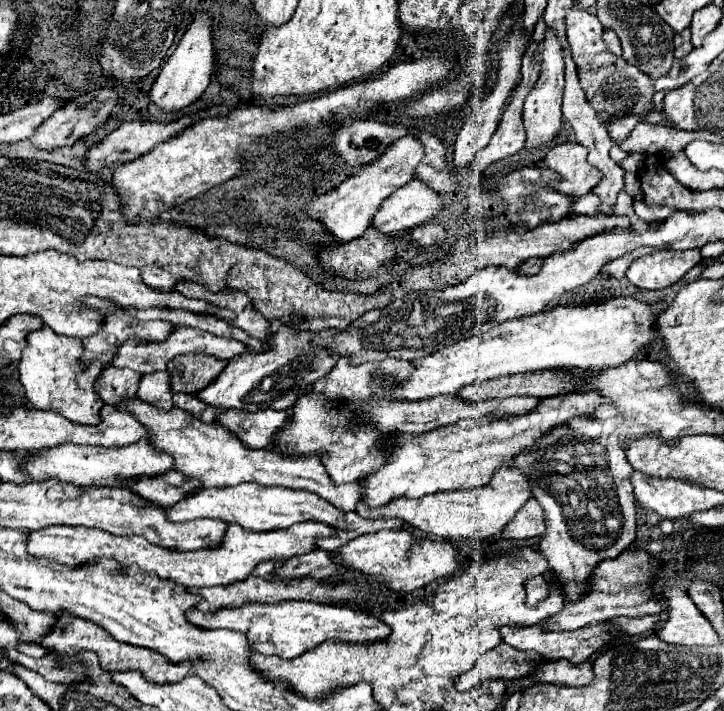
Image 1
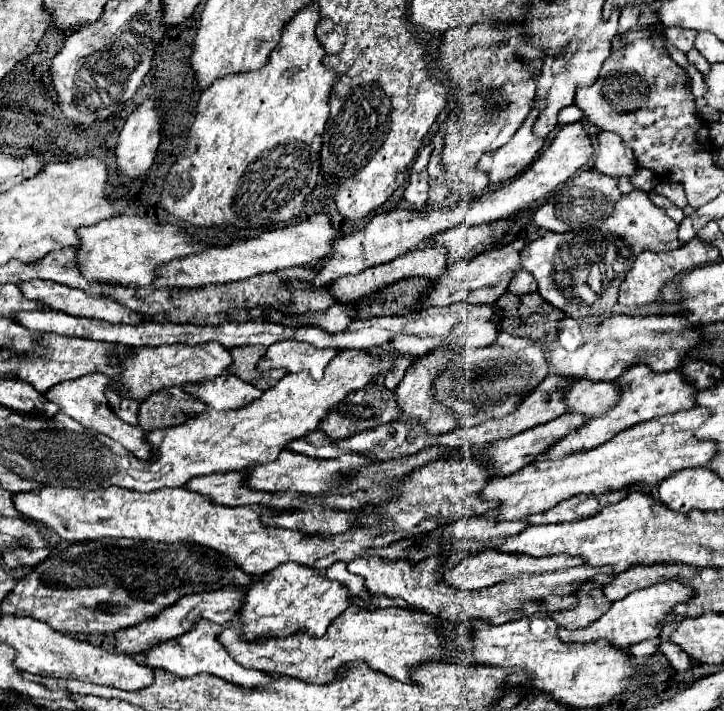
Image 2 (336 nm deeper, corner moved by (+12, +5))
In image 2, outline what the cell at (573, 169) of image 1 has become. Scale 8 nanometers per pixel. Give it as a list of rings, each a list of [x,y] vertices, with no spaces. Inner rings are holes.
[[[600,131],[598,133],[598,159],[594,163],[594,169],[598,169],[604,175],[610,177],[630,177],[636,173],[636,159],[632,149],[622,145],[620,137],[614,133]]]

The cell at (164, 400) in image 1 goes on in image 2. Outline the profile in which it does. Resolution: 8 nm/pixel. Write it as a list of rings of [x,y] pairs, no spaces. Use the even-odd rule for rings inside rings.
[[[170,387],[168,391],[156,391],[156,395],[150,395],[144,403],[140,403],[138,425],[144,431],[172,427],[184,423],[188,413],[194,417],[196,411],[204,411],[204,403],[198,397],[184,393],[180,387]]]

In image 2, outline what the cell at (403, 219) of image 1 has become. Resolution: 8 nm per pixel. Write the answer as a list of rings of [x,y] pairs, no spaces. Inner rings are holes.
[[[316,213],[302,223],[288,225],[282,229],[264,231],[258,239],[236,241],[230,247],[220,249],[206,249],[204,253],[190,255],[184,259],[176,259],[158,271],[154,287],[204,287],[210,283],[230,283],[230,281],[244,281],[260,273],[282,271],[292,265],[308,265],[316,259],[322,259],[332,253],[332,243],[342,233],[334,227],[328,213]]]

